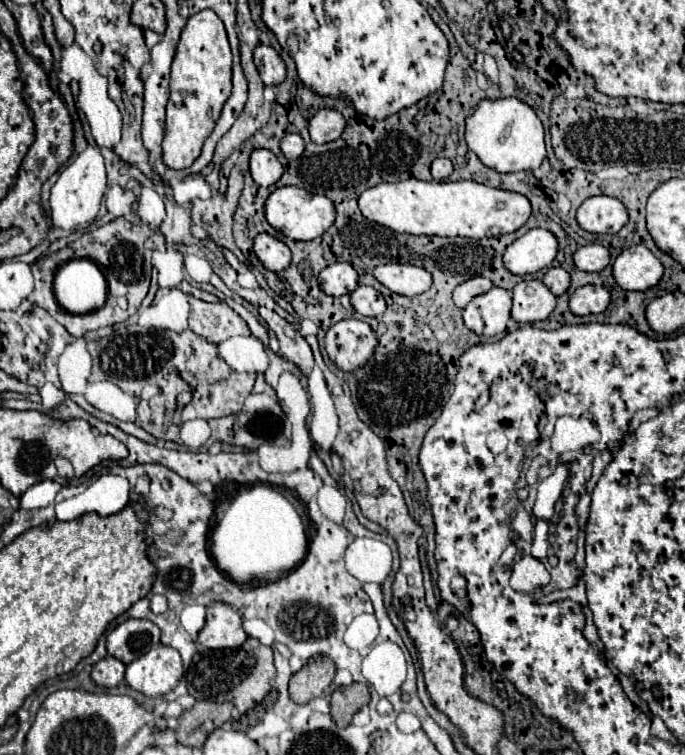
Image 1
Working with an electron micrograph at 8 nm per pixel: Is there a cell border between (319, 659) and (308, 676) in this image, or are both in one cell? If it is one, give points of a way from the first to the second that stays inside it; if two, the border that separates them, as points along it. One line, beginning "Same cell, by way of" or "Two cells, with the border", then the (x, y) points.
Same cell, by way of (317, 669)

